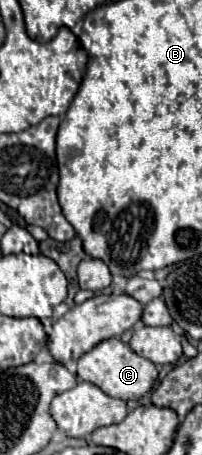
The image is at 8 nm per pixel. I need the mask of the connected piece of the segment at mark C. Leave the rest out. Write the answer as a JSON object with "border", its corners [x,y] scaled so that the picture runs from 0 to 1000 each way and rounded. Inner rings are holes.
{"border":[[[579,741],[500,749],[480,763],[460,763],[441,776],[421,776],[381,793],[391,833],[480,846],[540,873],[589,873],[589,877],[619,877],[619,881],[629,877],[698,877],[757,851],[757,842],[777,833],[777,820],[787,820],[777,807],[738,789],[658,776],[639,767],[639,758],[609,754]]]}

